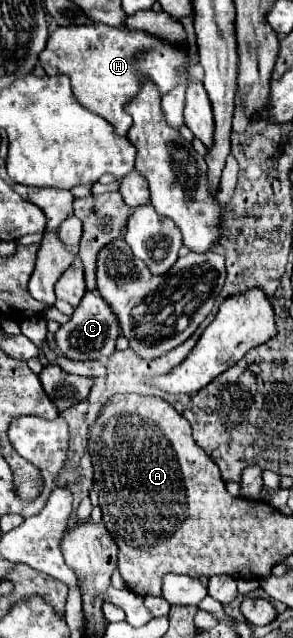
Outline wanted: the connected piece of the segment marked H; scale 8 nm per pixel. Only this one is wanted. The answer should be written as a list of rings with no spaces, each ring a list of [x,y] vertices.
[[[85,24],[85,26],[57,26],[57,30],[51,32],[45,50],[39,54],[39,64],[45,68],[49,76],[53,74],[69,74],[73,92],[77,100],[81,100],[83,106],[87,106],[93,114],[99,114],[107,122],[113,124],[117,136],[127,136],[132,126],[132,118],[125,112],[125,104],[129,104],[143,82],[153,82],[161,96],[171,92],[177,84],[189,80],[189,62],[191,62],[191,50],[189,44],[173,44],[167,40],[161,40],[157,36],[151,36],[147,32],[139,30],[127,30],[127,28],[113,28],[107,24]]]

